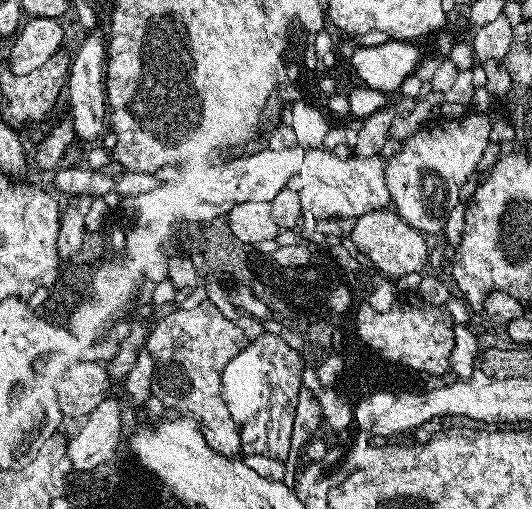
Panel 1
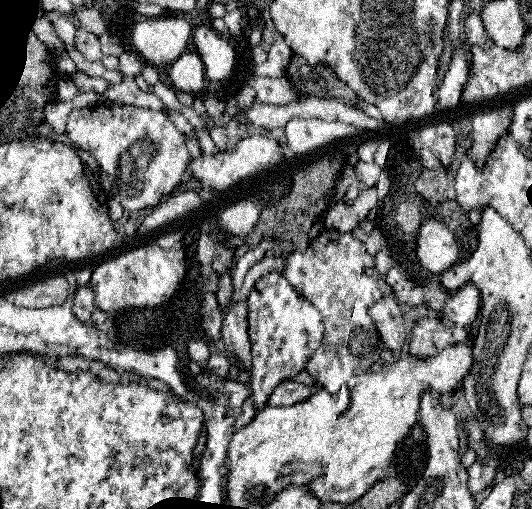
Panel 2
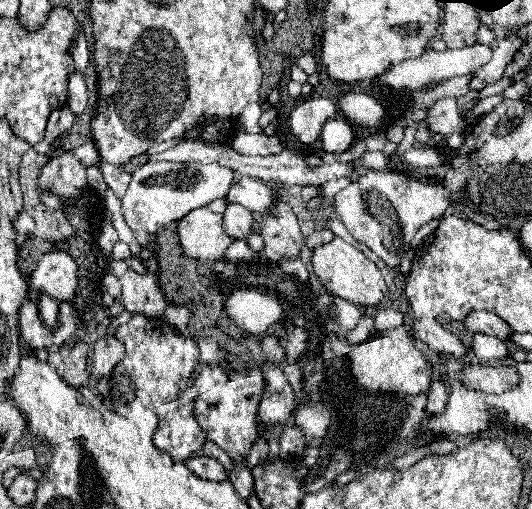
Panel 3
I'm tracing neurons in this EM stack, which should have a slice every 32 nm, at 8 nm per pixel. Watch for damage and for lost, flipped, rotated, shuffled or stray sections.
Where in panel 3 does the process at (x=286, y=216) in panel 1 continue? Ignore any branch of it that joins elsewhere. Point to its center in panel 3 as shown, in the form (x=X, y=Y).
(x=238, y=219)

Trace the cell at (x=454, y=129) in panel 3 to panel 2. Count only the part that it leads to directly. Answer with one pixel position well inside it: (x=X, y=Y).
(x=87, y=44)

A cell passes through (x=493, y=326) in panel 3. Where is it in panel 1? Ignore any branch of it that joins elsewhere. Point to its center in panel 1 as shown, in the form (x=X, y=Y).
(x=501, y=307)

